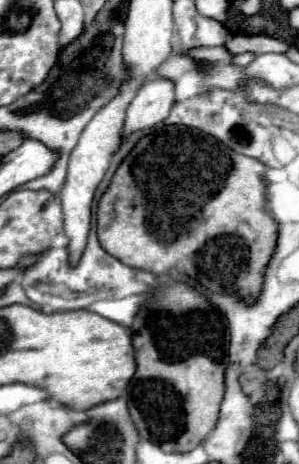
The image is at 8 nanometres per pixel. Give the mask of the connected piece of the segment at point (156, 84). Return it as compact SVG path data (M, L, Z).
M169 80L145 82L127 108L123 138L129 138L139 130L151 130L159 126L169 116L173 104L175 104L175 90Z

